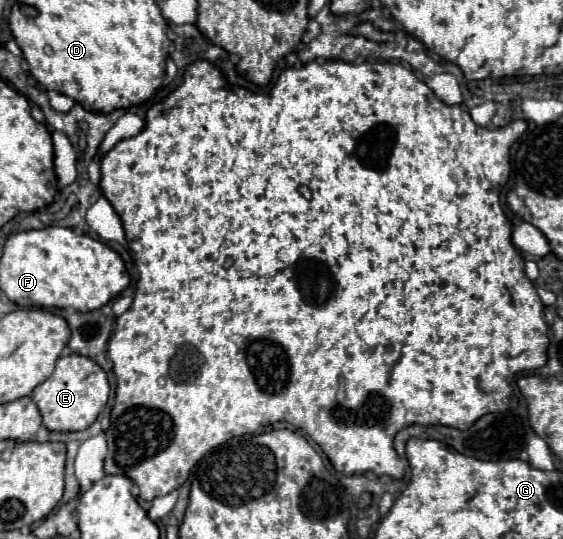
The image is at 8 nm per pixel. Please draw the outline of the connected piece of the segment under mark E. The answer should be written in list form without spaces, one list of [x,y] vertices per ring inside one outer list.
[[[69,354],[57,360],[53,374],[33,390],[31,398],[35,400],[41,412],[43,424],[49,430],[55,430],[55,432],[85,430],[95,422],[95,418],[101,414],[101,410],[107,404],[109,380],[103,368],[95,360],[81,354]]]

